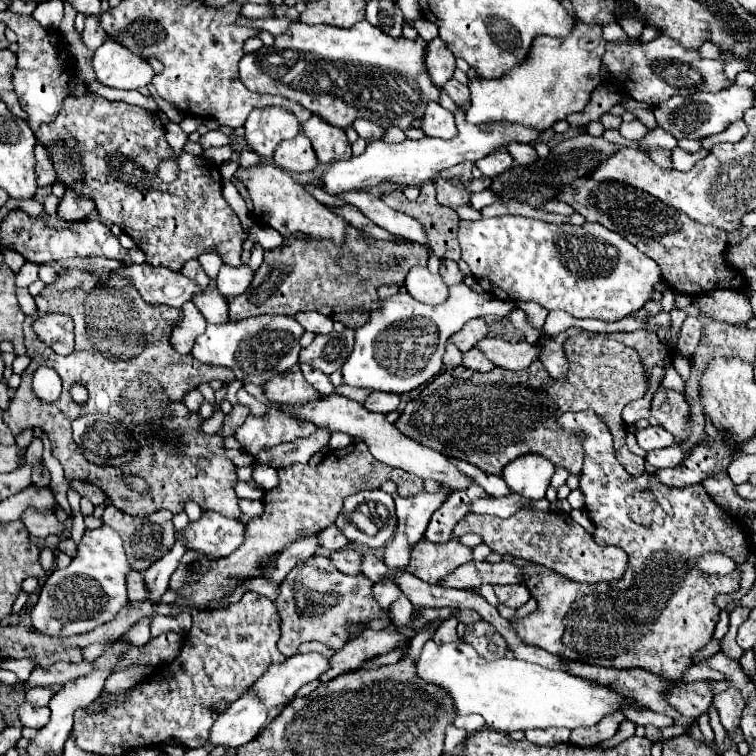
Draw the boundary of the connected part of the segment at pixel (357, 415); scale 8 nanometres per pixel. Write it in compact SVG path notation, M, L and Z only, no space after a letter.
M242 387L237 391L237 403L239 405L245 405L251 415L255 417L263 417L269 413L269 409L273 407L279 407L283 411L289 411L291 415L299 417L299 419L305 419L305 421L311 421L313 425L321 427L321 429L327 429L329 433L347 433L349 437L353 439L363 439L371 451L371 455L381 461L381 463L387 463L391 467L399 467L403 471L409 471L421 479L433 479L437 481L439 485L447 487L449 491L457 491L457 489L467 489L473 479L459 471L445 455L429 449L429 447L423 447L423 445L417 445L417 441L405 437L403 433L399 433L387 419L383 413L369 413L361 403L357 401L351 401L347 397L341 397L341 395L333 395L333 397L323 397L323 399L313 399L313 401L307 401L307 403L301 403L301 405L281 405L281 403L261 403L257 401L253 395L249 395L247 391Z

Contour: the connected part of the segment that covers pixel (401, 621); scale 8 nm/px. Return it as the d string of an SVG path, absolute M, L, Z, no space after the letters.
M401 593L401 597L391 605L391 613L393 613L393 623L397 625L405 625L409 621L409 613L411 613L413 605L411 601L405 597L405 593Z

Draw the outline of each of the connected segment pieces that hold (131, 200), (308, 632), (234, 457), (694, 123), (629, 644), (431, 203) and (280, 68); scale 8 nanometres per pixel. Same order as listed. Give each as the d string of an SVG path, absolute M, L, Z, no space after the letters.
M85 93L81 97L69 95L65 97L59 115L51 123L41 123L39 129L35 129L35 137L51 155L57 171L55 181L93 199L101 221L107 227L119 225L123 233L127 233L147 255L149 265L167 267L179 273L189 259L197 259L207 251L215 251L225 265L243 265L241 251L247 233L221 193L221 175L217 165L209 159L181 151L175 159L179 167L177 179L171 183L159 179L157 167L173 157L173 149L165 139L165 125L155 113L123 101L107 101L93 93Z
M313 555L293 567L281 583L275 607L281 615L281 653L287 657L297 653L299 643L319 641L331 649L341 649L353 635L363 629L385 629L391 623L389 609L373 601L373 581L361 575L341 573L329 557Z
M227 449L225 451L227 457L235 463L237 467L243 467L243 465L251 465L251 455L245 453L245 451L235 451L235 449Z
M731 85L729 89L723 89L723 93L697 91L687 97L675 95L669 101L663 101L655 107L657 127L671 133L677 141L679 139L705 139L709 135L717 135L717 133L725 131L731 123L741 119L743 111L749 105L753 105L753 97L755 97L753 89L739 87L739 85Z
M593 411L563 413L557 417L557 425L583 437L585 461L579 477L579 491L585 495L585 509L591 523L595 525L593 537L601 545L621 547L629 557L629 569L625 577L621 581L613 581L613 585L605 583L581 585L569 581L567 577L561 577L559 573L553 573L551 569L527 563L523 567L525 569L523 585L529 587L539 607L531 615L511 621L511 627L525 645L541 647L563 659L573 661L595 659L595 663L599 665L607 663L607 667L617 669L651 667L651 673L657 675L665 673L665 677L681 681L683 671L691 665L693 653L699 651L703 645L707 645L713 637L713 629L719 621L719 607L713 605L715 595L737 591L741 581L739 567L725 577L705 575L695 567L695 557L713 549L729 555L737 565L741 565L747 561L747 555L751 553L749 531L739 519L731 517L725 509L721 509L703 489L703 485L675 489L663 485L651 473L643 473L639 477L627 475L617 461L609 429Z
M431 181L421 187L421 195L413 203L409 203L401 191L385 193L381 195L381 199L393 209L419 217L419 221L425 221L425 227L429 229L429 247L435 251L439 259L461 259L457 239L461 219L453 209L441 205L435 199L435 185Z
M293 21L289 29L275 35L273 47L261 47L257 53L249 53L239 63L241 83L261 95L281 95L285 99L301 103L305 109L319 113L327 123L343 129L351 125L357 117L373 119L373 123L383 129L399 127L407 129L415 119L421 119L429 101L439 101L439 89L429 81L421 57L425 55L425 41L409 41L405 37L393 41L389 35L381 33L377 27L361 21L353 29L341 29L333 25L305 25Z

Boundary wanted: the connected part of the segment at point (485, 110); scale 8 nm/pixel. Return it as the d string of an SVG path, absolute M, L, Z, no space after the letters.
M577 21L573 33L557 43L557 37L537 37L533 41L533 53L525 65L513 69L503 79L473 79L469 81L471 107L467 111L467 123L471 125L507 125L517 123L531 127L539 133L553 127L553 123L565 119L569 113L581 111L591 91L599 85L599 65L605 53L605 39L601 27L585 25Z

